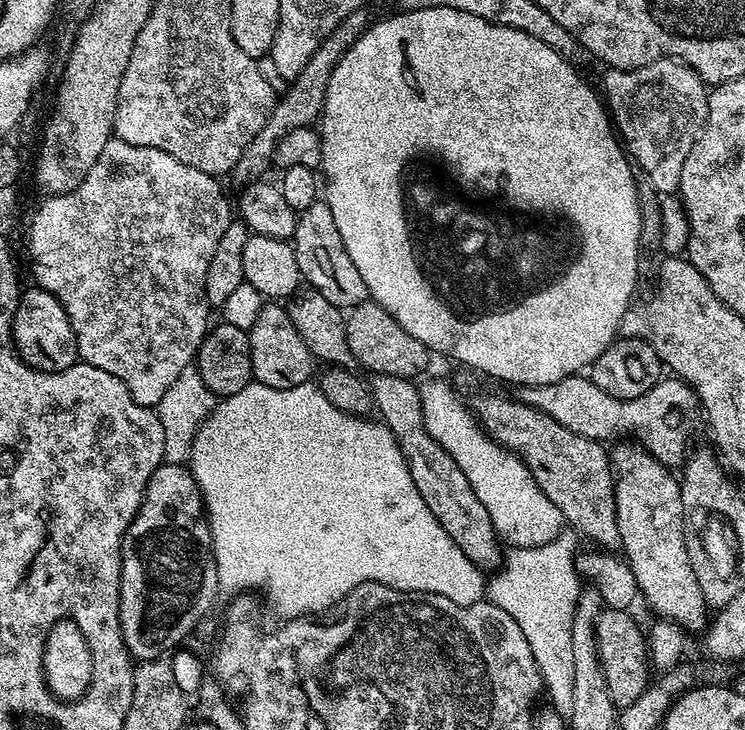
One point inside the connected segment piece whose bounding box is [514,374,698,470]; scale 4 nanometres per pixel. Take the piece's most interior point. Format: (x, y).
(659, 418)

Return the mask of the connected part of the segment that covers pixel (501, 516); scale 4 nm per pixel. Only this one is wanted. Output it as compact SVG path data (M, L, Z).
M442 381L421 383L419 390L426 430L448 451L450 458L462 466L462 474L466 474L474 494L478 494L482 506L490 510L497 533L512 532L517 548L542 546L559 535L565 527L563 514L546 498L519 456L497 444L484 431L471 407L463 404Z

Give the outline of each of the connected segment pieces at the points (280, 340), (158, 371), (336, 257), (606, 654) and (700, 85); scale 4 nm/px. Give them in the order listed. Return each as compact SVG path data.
M280 302L265 303L264 309L258 314L254 326L247 329L250 338L250 362L252 363L252 378L255 383L265 384L274 390L286 390L299 384L307 384L313 379L312 351L302 342L302 334L290 322L287 307Z
M113 138L109 140L106 150L90 166L86 178L74 190L63 192L61 196L48 196L45 204L36 212L32 220L32 233L28 236L28 248L32 251L32 272L36 275L35 283L45 288L66 310L70 326L76 335L76 351L79 359L90 366L98 366L98 370L106 370L106 374L114 374L130 390L134 402L156 406L166 390L174 385L175 380L184 370L190 367L196 355L197 345L204 338L209 327L207 320L210 305L204 299L204 283L206 270L210 266L210 258L214 258L214 250L218 250L218 241L226 234L226 226L233 223L234 208L228 205L224 192L220 189L221 181L202 170L194 170L194 166L186 166L186 162L178 162L166 150L134 146L125 140Z
M317 198L313 204L306 206L306 210L298 213L290 243L294 258L298 258L298 270L303 283L318 290L318 294L322 294L326 302L338 309L347 310L369 299L366 282L362 282L358 266L354 266L350 254L346 254L346 242L342 242L342 234L338 234L334 214L330 214L330 206L323 199Z
M605 607L599 618L596 619L596 649L600 655L602 674L606 678L606 690L610 690L610 698L618 710L626 706L634 706L634 702L638 702L638 698L642 698L642 694L650 685L650 677L648 678L650 661L646 632L643 627L640 629L639 622L632 615L631 611Z
M671 58L651 60L650 63L641 68L627 70L608 68L605 73L602 96L606 101L610 119L623 147L626 149L627 155L631 157L639 171L650 176L657 193L675 193L680 187L682 166L696 140L698 126L703 125L705 118L708 117L709 89L693 68Z

